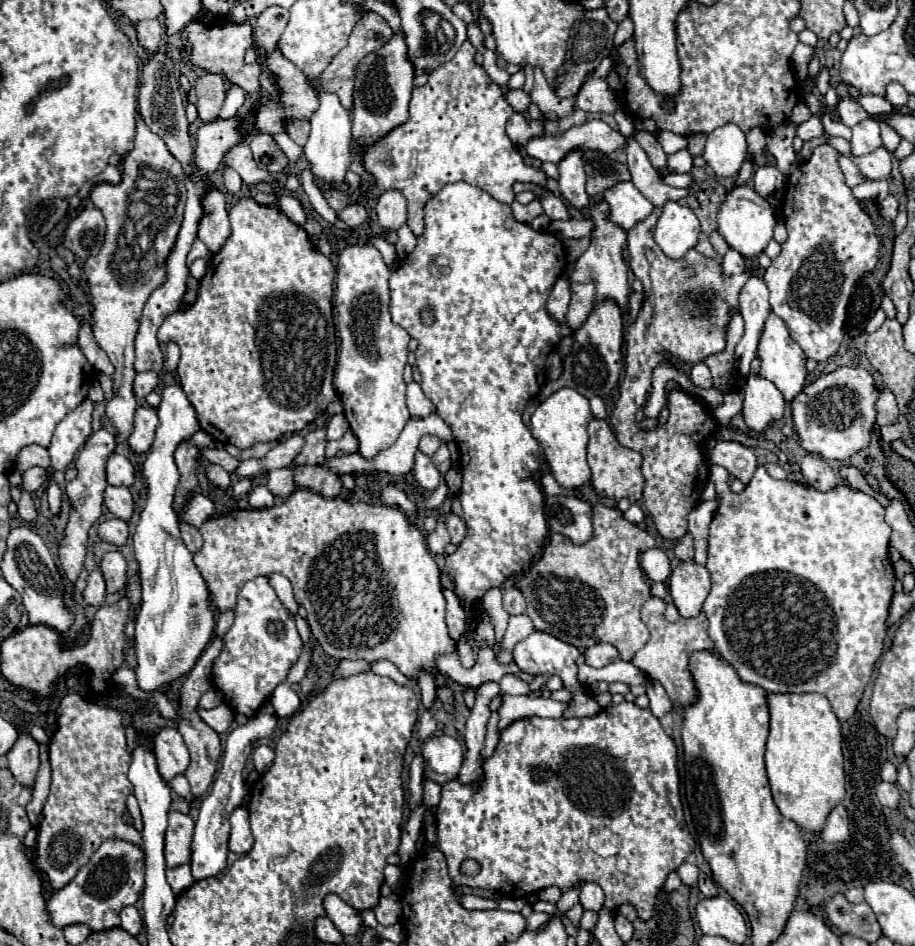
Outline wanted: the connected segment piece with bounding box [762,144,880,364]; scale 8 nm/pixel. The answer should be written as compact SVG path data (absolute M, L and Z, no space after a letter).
M830 144L816 146L812 156L806 162L800 162L798 168L786 178L782 214L788 238L782 244L780 254L770 262L762 276L764 284L770 290L772 312L786 322L790 336L800 344L806 358L820 364L838 352L844 338L848 300L854 292L856 282L866 272L876 268L880 246L870 216L860 208L852 190L844 182L844 174L838 164L838 154L840 152Z

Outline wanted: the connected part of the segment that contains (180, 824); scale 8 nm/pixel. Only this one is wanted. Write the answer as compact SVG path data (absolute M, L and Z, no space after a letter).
M176 810L168 812L168 828L164 834L166 866L174 868L190 862L192 832L194 832L194 820L188 814Z

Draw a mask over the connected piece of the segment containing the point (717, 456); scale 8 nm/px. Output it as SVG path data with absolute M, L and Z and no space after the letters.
M718 442L716 448L706 454L706 460L710 466L724 466L730 476L742 480L744 484L750 482L758 468L754 452L740 442Z

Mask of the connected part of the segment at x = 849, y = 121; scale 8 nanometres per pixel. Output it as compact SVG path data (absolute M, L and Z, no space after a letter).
M840 98L838 102L838 114L840 114L840 120L846 124L846 126L854 126L866 118L874 118L878 120L880 116L868 116L866 110L860 106L860 102L856 102L854 98Z

